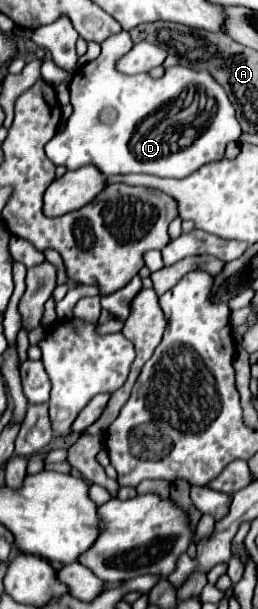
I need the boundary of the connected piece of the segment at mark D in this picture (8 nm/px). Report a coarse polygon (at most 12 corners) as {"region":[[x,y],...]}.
{"region":[[128,31],[68,85],[54,165],[182,179],[240,123],[204,69],[122,75]]}

